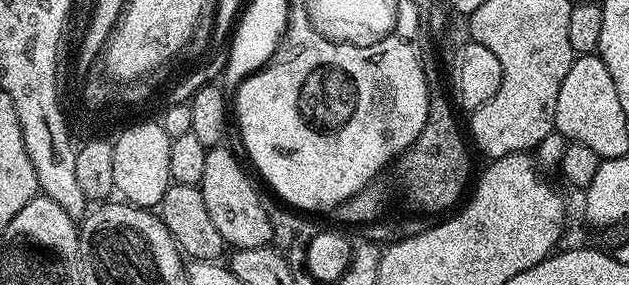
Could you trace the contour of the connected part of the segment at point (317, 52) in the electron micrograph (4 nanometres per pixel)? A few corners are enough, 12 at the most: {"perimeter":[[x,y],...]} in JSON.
{"perimeter":[[286,27],[237,87],[267,185],[329,212],[414,144],[418,51]]}

